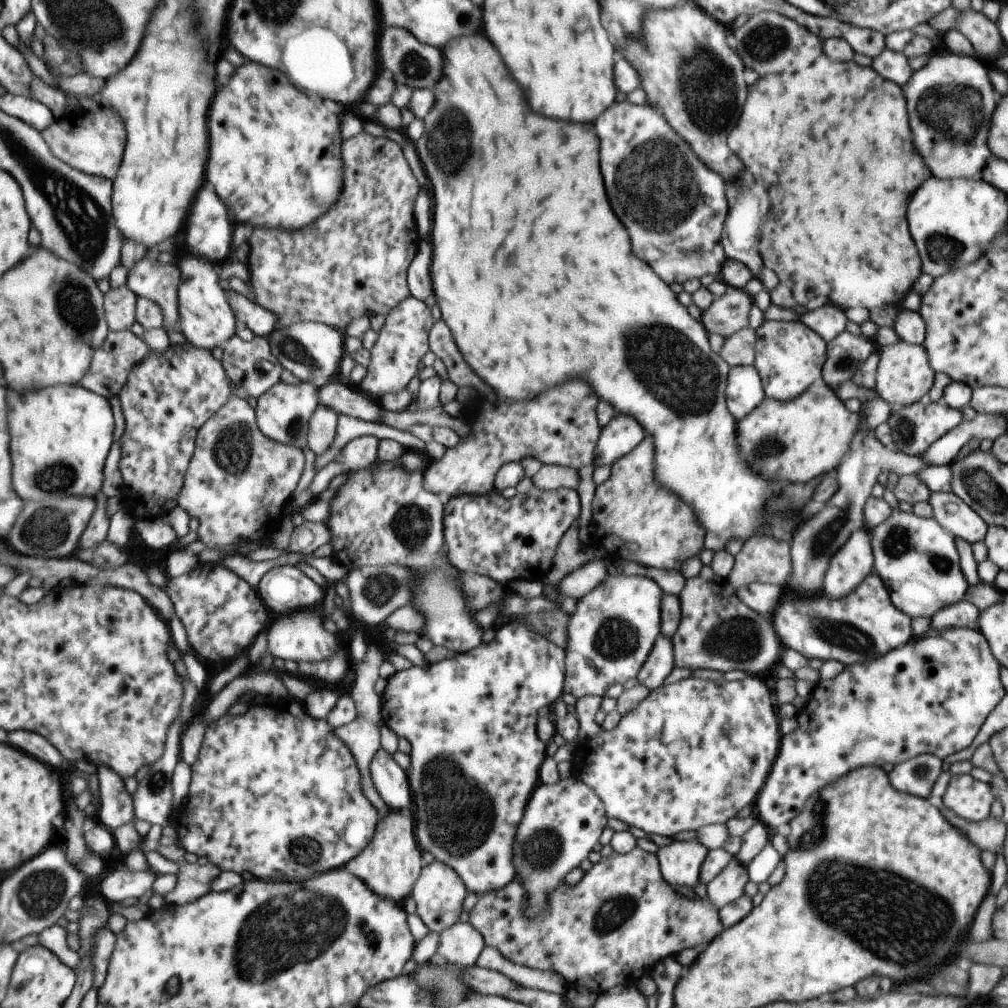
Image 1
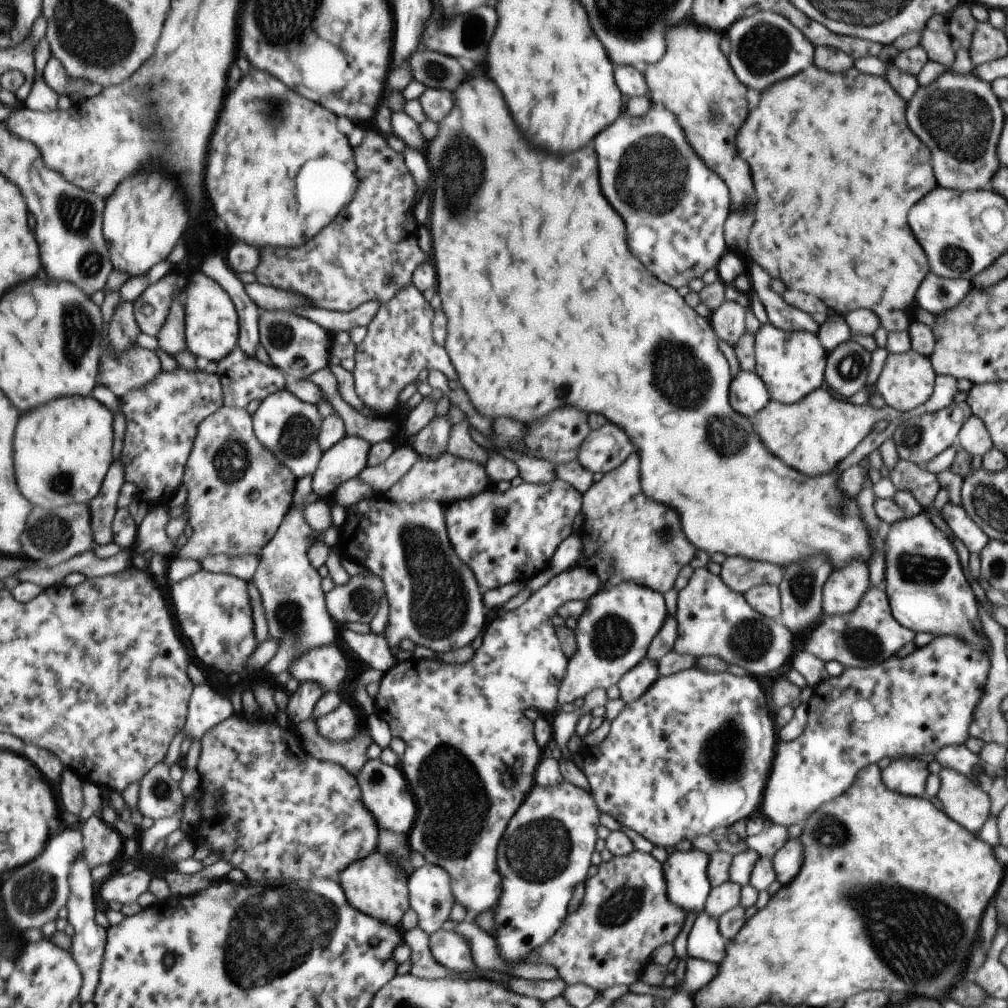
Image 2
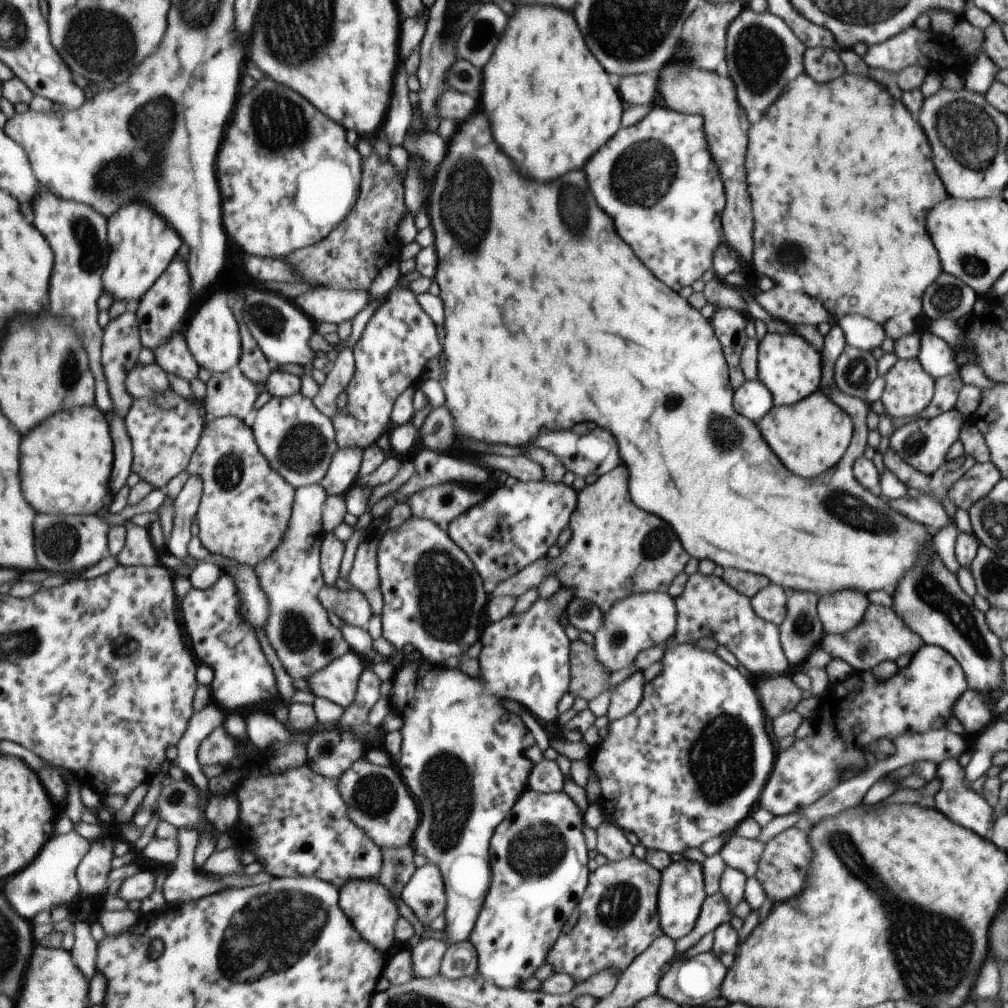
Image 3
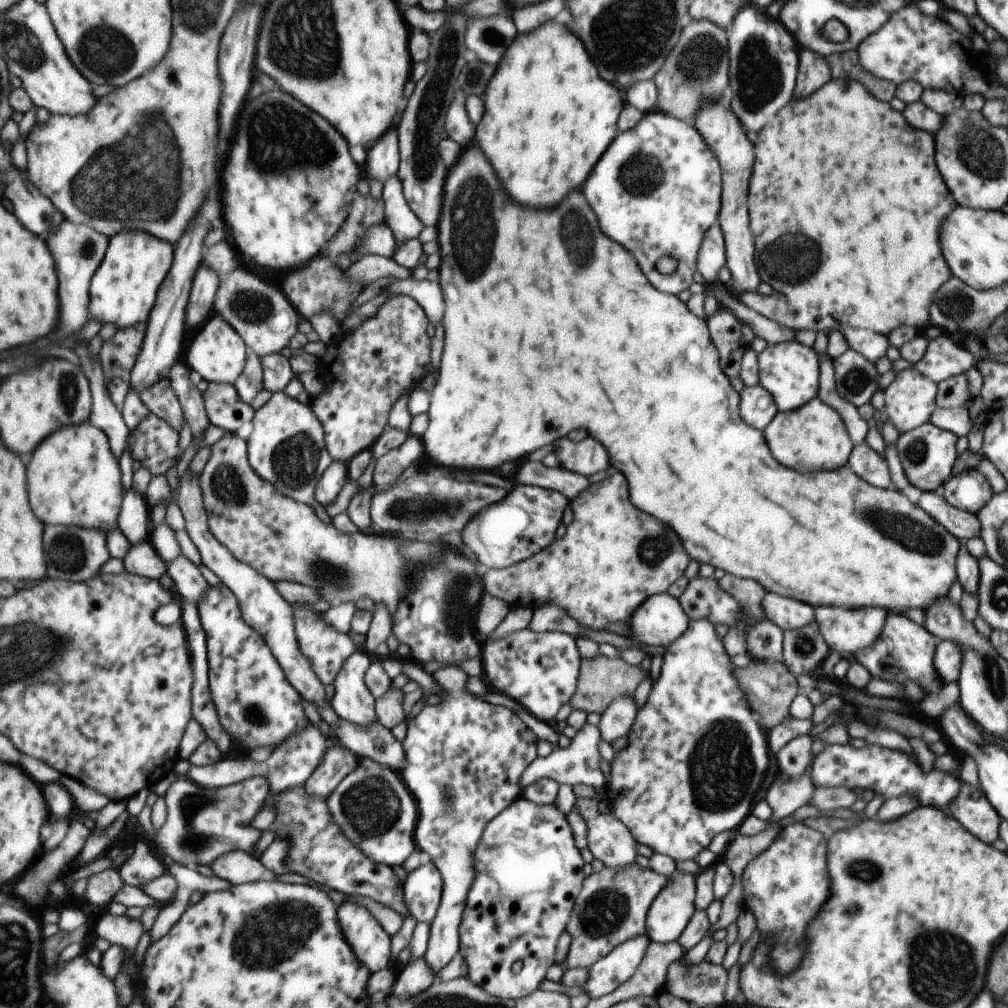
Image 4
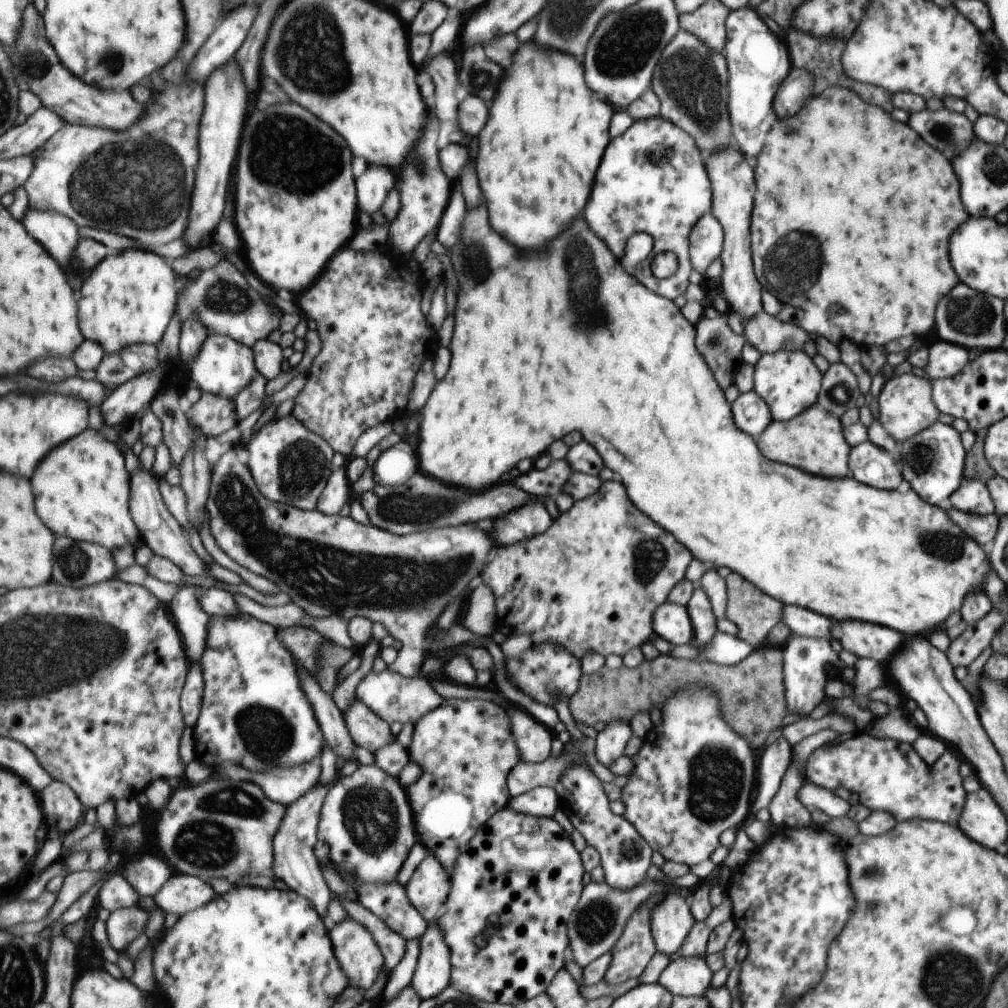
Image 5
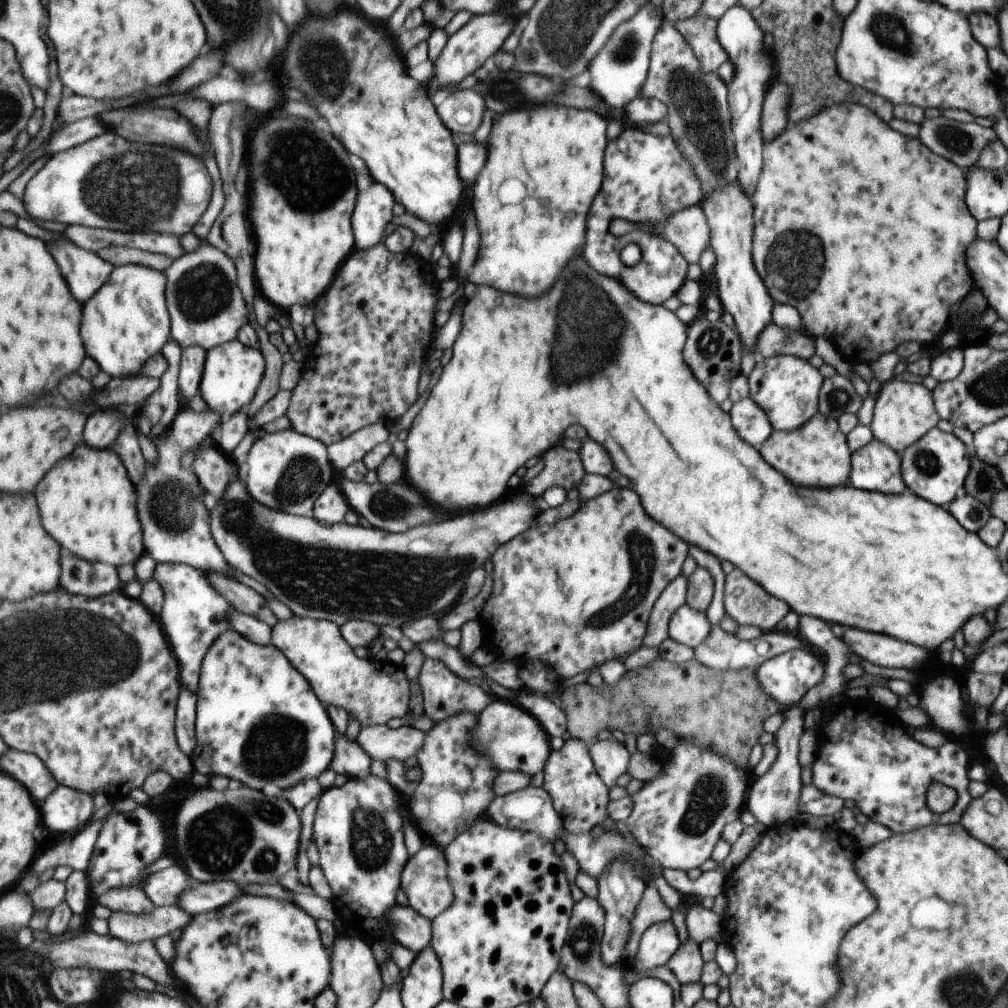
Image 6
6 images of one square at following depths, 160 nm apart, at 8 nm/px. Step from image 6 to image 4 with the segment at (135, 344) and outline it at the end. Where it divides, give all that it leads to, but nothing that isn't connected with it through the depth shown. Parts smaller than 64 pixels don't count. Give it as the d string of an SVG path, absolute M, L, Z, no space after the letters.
M125 229L111 237L108 252L93 282L92 319L116 324L119 329L130 326L144 328L157 302L159 286L167 278L173 264L173 243L141 230Z

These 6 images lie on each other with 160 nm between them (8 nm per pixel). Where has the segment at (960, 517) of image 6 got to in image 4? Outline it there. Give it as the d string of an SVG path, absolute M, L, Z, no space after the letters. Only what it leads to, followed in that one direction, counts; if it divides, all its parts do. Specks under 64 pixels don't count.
M976 468L953 475L942 487L947 504L971 514L975 514L993 494L989 483Z

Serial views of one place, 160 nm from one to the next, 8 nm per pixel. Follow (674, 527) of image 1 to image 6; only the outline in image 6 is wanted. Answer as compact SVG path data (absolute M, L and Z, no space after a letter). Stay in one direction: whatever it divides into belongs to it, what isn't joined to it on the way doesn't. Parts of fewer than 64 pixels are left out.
M611 488L602 495L583 501L580 500L578 509L570 516L553 524L531 525L527 530L513 537L511 541L504 542L495 553L492 554L491 570L493 571L493 588L499 586L499 618L509 618L510 633L507 641L511 641L511 652L503 654L503 660L513 663L517 668L521 667L517 658L513 658L513 654L527 654L527 656L535 656L544 662L547 667L555 671L559 679L563 680L571 678L579 672L591 669L593 666L603 664L605 661L612 661L623 654L629 654L643 644L643 638L647 636L647 624L651 618L651 612L655 606L655 602L659 600L660 594L668 586L675 577L680 576L681 564L687 558L687 544L681 542L679 538L675 538L671 532L667 532L661 524L657 524L655 520L651 520L649 516L645 516L639 498L635 492L627 490L627 488Z

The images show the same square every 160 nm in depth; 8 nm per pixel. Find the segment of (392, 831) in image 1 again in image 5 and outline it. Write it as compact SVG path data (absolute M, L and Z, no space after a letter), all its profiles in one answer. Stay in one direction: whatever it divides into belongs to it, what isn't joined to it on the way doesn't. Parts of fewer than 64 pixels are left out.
M349 916L331 925L330 929L337 958L349 975L350 986L369 990L384 957L373 934L365 929L365 925Z

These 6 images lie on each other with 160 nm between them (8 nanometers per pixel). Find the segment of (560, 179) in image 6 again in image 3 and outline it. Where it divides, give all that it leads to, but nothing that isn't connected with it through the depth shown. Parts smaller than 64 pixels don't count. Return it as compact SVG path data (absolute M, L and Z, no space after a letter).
M541 4L515 6L515 12L509 16L505 30L481 72L485 76L485 94L481 94L483 110L493 114L497 142L505 146L505 154L509 154L529 178L547 182L567 170L581 168L583 162L619 128L623 112L621 100L609 84L605 70L587 50L573 16L561 8Z

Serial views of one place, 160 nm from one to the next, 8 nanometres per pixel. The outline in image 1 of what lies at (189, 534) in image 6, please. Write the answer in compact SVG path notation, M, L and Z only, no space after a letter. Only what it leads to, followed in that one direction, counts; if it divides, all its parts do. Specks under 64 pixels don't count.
M233 335L223 346L222 362L232 378L235 393L257 399L281 380L284 368L273 352L269 336L261 335L256 336L251 342L243 340L239 335Z

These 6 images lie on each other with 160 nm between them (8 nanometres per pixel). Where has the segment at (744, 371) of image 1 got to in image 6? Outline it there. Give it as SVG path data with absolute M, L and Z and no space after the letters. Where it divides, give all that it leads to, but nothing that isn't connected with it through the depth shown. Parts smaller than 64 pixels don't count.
M751 397L730 404L729 414L738 435L756 449L772 431L766 412Z

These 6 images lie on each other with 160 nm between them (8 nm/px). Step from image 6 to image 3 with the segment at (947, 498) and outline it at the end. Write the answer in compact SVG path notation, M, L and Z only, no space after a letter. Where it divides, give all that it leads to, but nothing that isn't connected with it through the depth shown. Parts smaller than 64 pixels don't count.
M955 408L930 419L918 417L917 420L911 420L896 428L889 437L888 446L911 468L931 475L945 462L945 453L949 446L959 438L958 434L964 421L963 415Z

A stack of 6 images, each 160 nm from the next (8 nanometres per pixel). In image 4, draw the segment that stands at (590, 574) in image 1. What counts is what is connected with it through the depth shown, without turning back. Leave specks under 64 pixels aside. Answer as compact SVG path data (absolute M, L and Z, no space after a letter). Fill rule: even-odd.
M529 627L501 638L489 636L482 643L482 672L497 692L509 696L542 723L549 722L557 710L568 702L577 686L580 656L574 639L564 632L533 632ZM447 666L436 670L433 674L436 681L436 692L439 704L425 705L420 712L406 722L406 733L400 742L405 757L405 766L401 771L405 786L417 794L417 802L421 802L421 822L417 822L417 848L423 851L429 860L440 871L443 879L439 908L430 922L428 941L423 958L438 976L439 970L459 951L459 926L462 921L464 906L470 885L476 872L473 870L473 855L485 824L503 808L508 808L519 796L519 776L522 776L528 765L535 760L537 738L515 713L503 706L487 704L485 700L469 694L461 680L467 676L455 668Z

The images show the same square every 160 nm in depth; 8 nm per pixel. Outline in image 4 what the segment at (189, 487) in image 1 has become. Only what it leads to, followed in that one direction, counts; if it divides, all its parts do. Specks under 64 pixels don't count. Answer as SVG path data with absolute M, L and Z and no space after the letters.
M226 431L226 433L211 446L211 456L205 465L204 471L200 476L200 485L202 488L202 493L204 496L205 508L208 514L208 525L211 532L215 535L215 538L229 548L229 550L239 559L246 563L251 563L253 568L256 568L259 572L262 572L267 578L272 581L277 580L287 580L291 582L297 582L305 586L314 586L319 589L319 594L321 599L326 600L331 607L339 606L343 602L355 601L361 596L366 596L374 602L382 602L388 610L390 616L394 613L396 609L396 604L400 603L401 597L406 595L411 584L406 580L406 576L411 569L423 565L434 565L434 562L438 559L438 556L443 551L457 551L461 553L457 548L453 548L447 543L443 543L440 540L432 537L418 537L418 536L399 536L398 538L387 538L383 536L367 535L362 532L357 532L353 534L344 534L341 530L337 530L335 526L325 524L321 517L318 515L319 509L308 505L307 503L302 503L301 501L295 500L293 497L288 497L284 495L278 488L271 482L266 481L254 468L250 462L248 455L248 439L243 440L239 438L235 433L231 431Z

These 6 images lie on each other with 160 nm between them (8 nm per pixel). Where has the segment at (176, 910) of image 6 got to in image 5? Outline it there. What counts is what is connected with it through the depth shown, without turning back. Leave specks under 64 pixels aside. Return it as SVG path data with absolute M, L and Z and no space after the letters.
M137 905L112 911L106 920L111 948L120 953L141 932L145 933L148 916L146 910Z

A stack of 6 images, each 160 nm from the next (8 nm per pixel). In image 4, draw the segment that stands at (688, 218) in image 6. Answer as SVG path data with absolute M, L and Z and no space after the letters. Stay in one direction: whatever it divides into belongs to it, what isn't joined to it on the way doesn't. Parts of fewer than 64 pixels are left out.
M719 223L706 231L698 251L698 269L704 280L704 285L711 283L718 275L719 269L724 265L724 240Z

